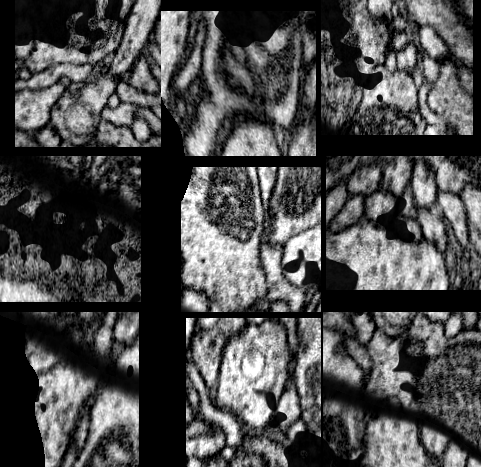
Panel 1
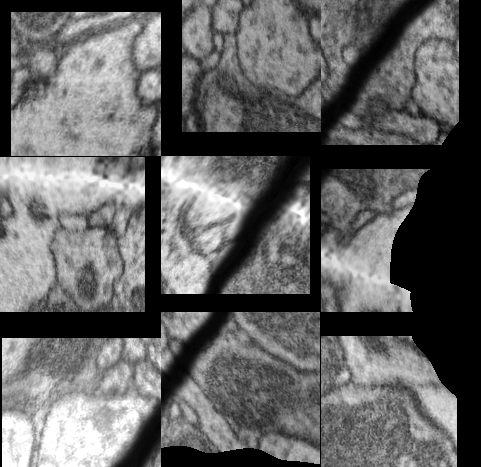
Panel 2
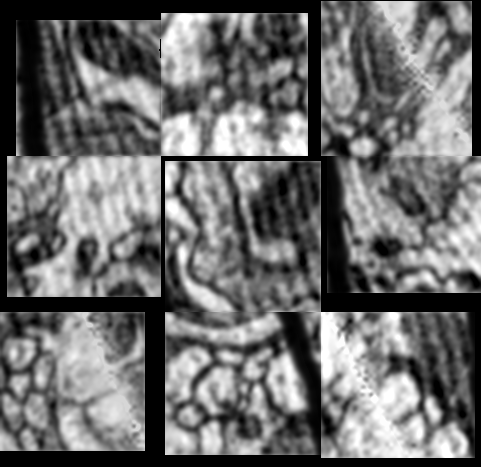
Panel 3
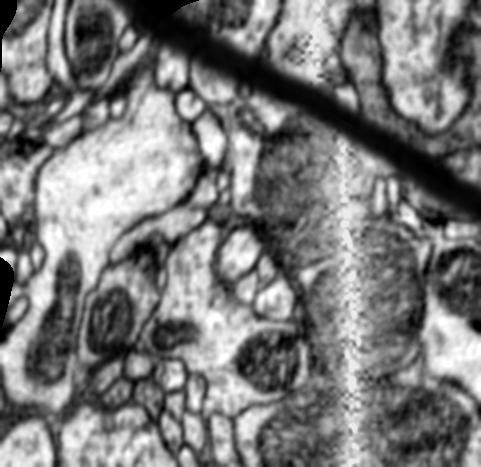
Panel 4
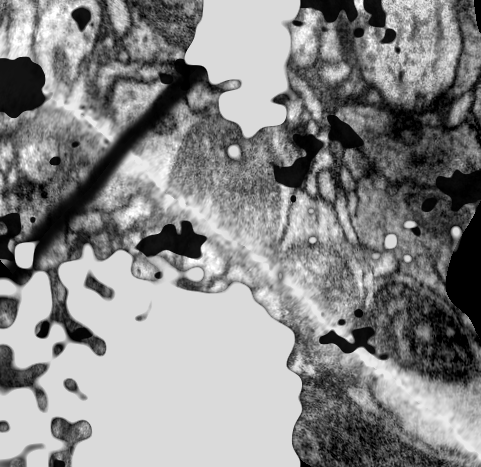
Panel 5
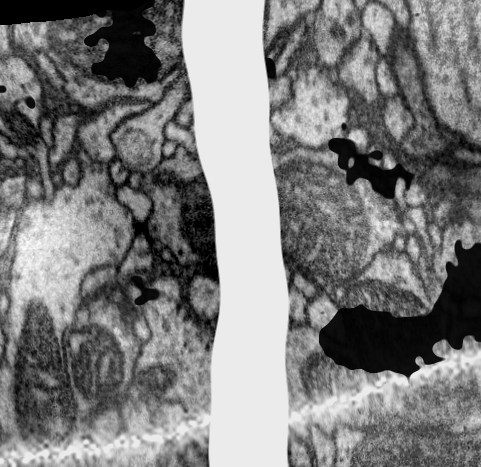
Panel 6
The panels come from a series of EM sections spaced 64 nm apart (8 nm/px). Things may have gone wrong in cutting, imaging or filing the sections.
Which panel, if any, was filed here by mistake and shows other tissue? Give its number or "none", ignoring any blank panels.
none

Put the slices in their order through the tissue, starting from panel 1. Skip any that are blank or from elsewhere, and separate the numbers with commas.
1, 5, 6, 4, 3, 2

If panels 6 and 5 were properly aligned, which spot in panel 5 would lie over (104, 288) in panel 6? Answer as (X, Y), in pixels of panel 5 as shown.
(96, 235)

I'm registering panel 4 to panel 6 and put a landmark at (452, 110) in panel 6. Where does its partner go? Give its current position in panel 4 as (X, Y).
(403, 98)

